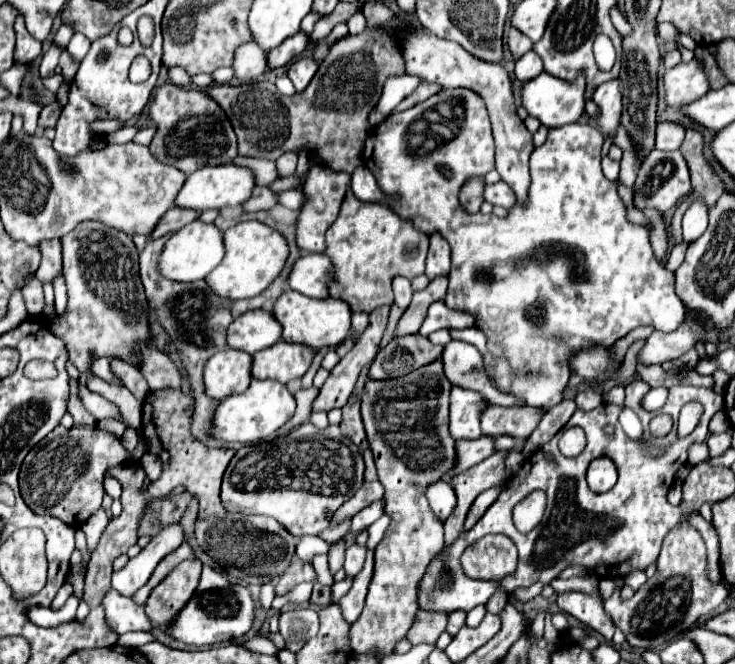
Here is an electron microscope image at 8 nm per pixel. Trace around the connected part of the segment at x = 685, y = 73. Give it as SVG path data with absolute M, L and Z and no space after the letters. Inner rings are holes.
M696 60L688 64L678 64L672 70L664 72L664 90L666 90L666 104L672 108L686 106L698 100L708 90L706 74L698 66Z

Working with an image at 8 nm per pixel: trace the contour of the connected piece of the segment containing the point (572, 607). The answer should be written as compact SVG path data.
M564 592L558 594L558 608L564 614L574 616L582 624L590 626L592 630L600 632L608 642L614 636L614 622L604 612L604 598L600 592L596 594L584 594L584 592Z

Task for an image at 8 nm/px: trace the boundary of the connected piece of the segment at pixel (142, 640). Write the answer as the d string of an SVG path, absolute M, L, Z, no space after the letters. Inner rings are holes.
M126 632L126 634L122 634L122 636L118 638L116 644L120 644L120 646L130 646L130 648L138 648L138 646L144 646L148 640L150 640L150 642L154 640L150 632Z

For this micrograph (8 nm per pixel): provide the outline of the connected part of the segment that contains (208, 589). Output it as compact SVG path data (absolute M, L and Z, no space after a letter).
M204 566L196 592L186 602L186 606L176 614L176 618L168 624L166 634L178 642L202 648L244 636L252 628L252 622L254 622L254 602L250 590L240 584L230 584L220 572L216 572L210 566Z

